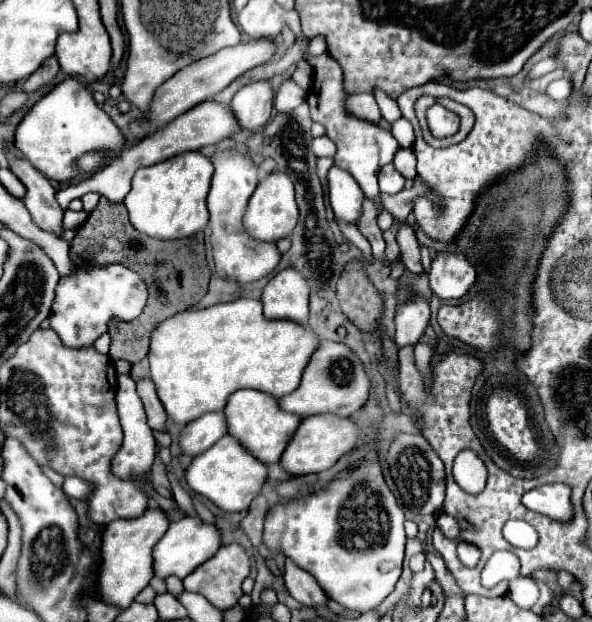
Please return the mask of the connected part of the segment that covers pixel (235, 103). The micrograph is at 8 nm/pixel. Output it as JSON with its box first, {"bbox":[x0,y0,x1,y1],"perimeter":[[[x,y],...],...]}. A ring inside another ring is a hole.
{"bbox":[230,79,274,131],"perimeter":[[[268,79],[244,85],[232,99],[230,107],[236,111],[244,131],[256,131],[272,117],[274,87]]]}

